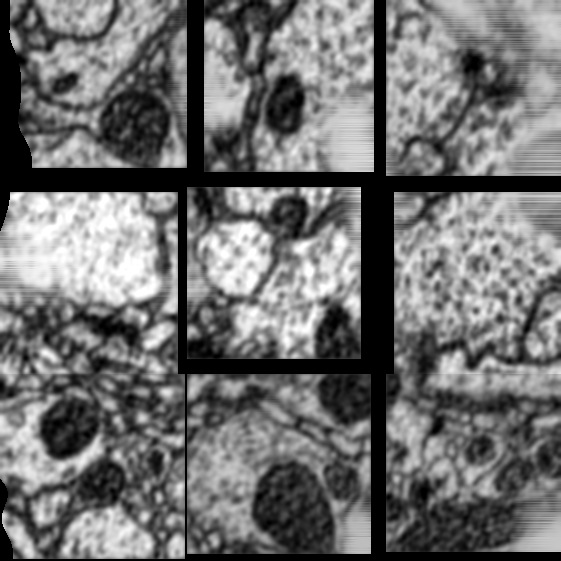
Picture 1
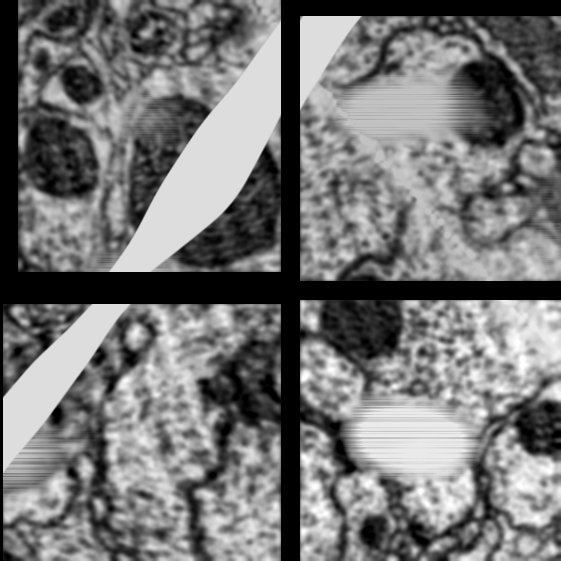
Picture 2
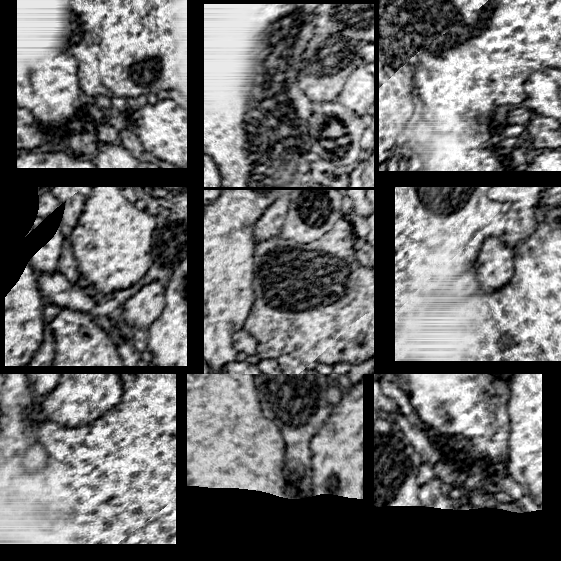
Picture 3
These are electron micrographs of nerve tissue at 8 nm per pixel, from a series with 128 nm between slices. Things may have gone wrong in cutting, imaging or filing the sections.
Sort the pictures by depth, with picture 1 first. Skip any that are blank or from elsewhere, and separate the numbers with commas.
1, 3, 2

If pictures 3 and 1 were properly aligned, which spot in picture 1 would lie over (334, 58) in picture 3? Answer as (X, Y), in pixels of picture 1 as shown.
(514, 476)

